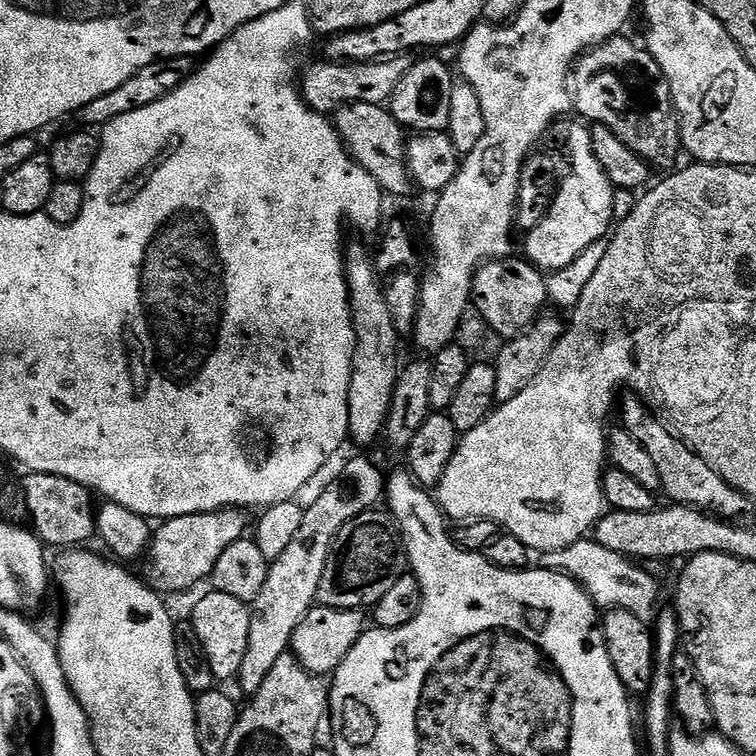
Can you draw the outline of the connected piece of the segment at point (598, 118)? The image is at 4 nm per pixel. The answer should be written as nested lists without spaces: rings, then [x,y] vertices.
[[[624,34],[612,36],[580,57],[574,68],[575,115],[580,115],[577,117],[589,125],[601,124],[614,130],[621,142],[626,142],[630,150],[657,169],[671,169],[671,164],[682,156],[680,117],[672,105],[668,79],[662,70],[656,63],[648,62],[645,76],[636,76],[633,80],[616,72],[604,72],[604,64],[640,64],[646,60],[645,53],[641,49],[640,53],[635,42],[626,37]]]

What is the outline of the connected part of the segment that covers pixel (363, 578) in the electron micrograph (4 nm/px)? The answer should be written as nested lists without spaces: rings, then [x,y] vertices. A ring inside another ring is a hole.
[[[387,510],[363,512],[358,518],[346,522],[333,542],[322,583],[318,585],[316,604],[322,608],[371,610],[408,571],[404,536],[392,513]]]

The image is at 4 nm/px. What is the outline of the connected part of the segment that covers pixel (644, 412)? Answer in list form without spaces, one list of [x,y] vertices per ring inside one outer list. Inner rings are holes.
[[[628,394],[624,405],[622,404],[623,400],[619,405],[619,408],[621,407],[620,416],[624,419],[621,420],[622,426],[630,434],[634,434],[634,438],[638,438],[642,450],[646,450],[646,454],[650,454],[654,466],[658,466],[660,487],[663,495],[668,495],[672,504],[698,508],[701,512],[710,512],[713,516],[733,522],[747,517],[744,515],[754,508],[753,501],[724,481],[687,442],[680,439],[679,435],[649,405],[635,394]]]

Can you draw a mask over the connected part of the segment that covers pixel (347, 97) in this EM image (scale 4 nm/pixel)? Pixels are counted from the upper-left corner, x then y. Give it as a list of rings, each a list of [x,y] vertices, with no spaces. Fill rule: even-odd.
[[[411,55],[386,56],[383,60],[371,60],[370,62],[350,62],[349,64],[333,64],[331,62],[319,62],[312,64],[303,72],[298,80],[300,95],[313,112],[331,113],[337,106],[346,104],[387,105],[392,99],[398,82],[402,82],[402,74],[410,70],[414,63]]]

